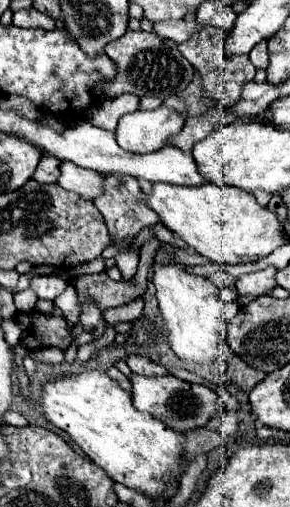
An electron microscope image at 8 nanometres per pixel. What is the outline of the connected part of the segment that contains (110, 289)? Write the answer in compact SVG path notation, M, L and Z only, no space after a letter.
M151 239L141 247L141 261L133 281L111 281L107 273L75 277L79 305L83 307L91 299L99 309L109 309L143 295L147 289L147 271L153 265L153 255L159 249L159 245L161 243L157 239Z

